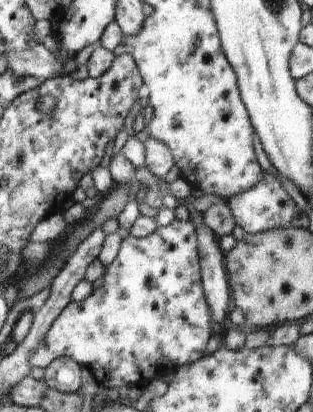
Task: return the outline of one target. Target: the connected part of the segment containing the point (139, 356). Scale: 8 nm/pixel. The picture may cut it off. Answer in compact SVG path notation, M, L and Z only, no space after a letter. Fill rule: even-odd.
M175 219L166 227L159 227L151 235L147 237L132 237L129 235L123 238L123 242L115 260L107 267L105 275L105 283L94 290L87 299L77 303L71 301L69 306L59 315L59 318L51 325L48 330L46 339L37 347L36 353L30 358L30 367L47 368L53 361L61 357L69 357L80 363L81 366L87 367L93 377L97 380L100 387L113 389L115 387L131 387L137 386L142 389L147 387L147 381L153 379L153 375L161 375L161 373L169 373L175 371L181 365L193 364L197 359L201 360L205 355L205 347L207 347L207 339L213 333L213 313L210 310L210 305L206 300L206 294L203 287L203 275L200 273L200 255L199 243L196 239L196 229L193 221L185 222Z

